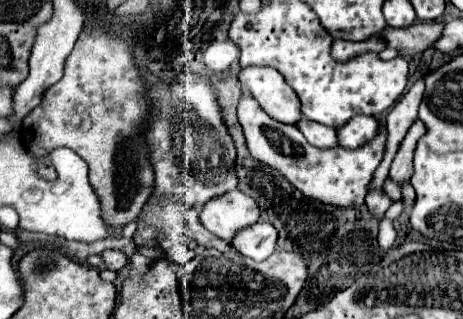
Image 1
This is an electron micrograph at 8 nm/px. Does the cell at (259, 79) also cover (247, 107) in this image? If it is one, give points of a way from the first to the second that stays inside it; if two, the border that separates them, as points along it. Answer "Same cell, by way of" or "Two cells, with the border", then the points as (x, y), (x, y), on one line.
Two cells, with the border (244, 90), (252, 93), (252, 96), (260, 103), (260, 106), (269, 117), (284, 124), (298, 125)

